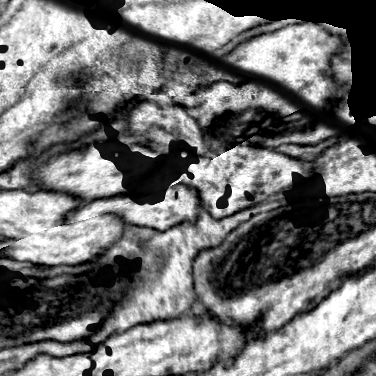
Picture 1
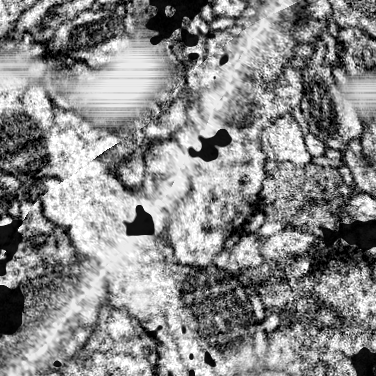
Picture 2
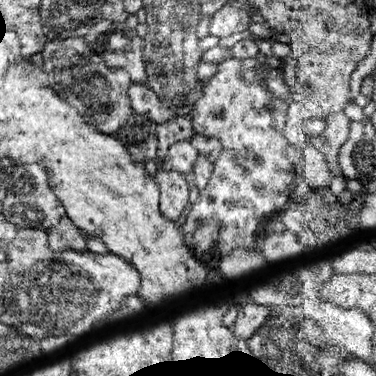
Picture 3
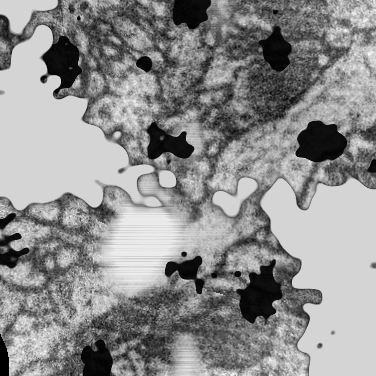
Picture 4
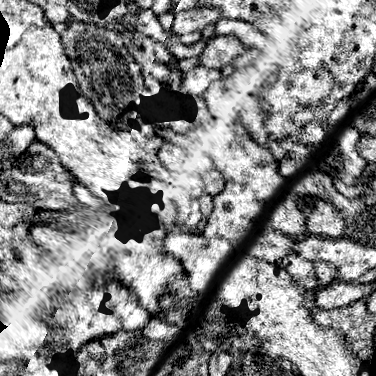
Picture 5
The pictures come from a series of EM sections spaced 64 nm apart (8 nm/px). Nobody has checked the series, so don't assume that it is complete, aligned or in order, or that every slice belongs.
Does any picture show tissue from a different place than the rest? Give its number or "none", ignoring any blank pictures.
1

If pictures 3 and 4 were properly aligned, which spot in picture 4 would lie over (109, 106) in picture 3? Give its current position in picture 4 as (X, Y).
(254, 101)

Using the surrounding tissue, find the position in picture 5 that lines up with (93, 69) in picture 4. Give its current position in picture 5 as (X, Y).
(262, 104)

